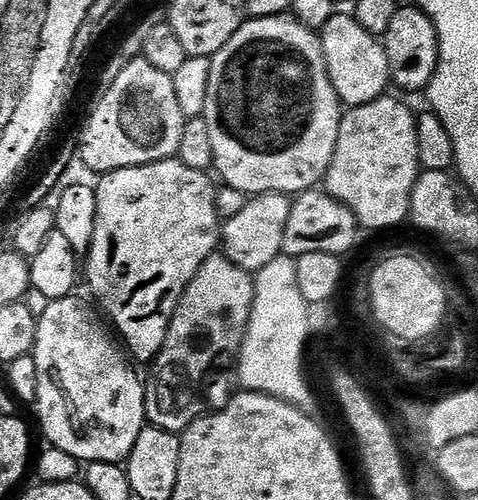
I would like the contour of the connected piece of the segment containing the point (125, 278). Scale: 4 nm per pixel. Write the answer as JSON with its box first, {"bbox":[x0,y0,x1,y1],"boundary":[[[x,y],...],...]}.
{"bbox":[83,159,219,363],"boundary":[[[170,159],[116,169],[96,183],[97,214],[94,235],[83,261],[83,277],[89,280],[89,289],[97,296],[98,303],[109,312],[112,328],[119,337],[121,332],[120,340],[134,362],[149,363],[160,355],[183,291],[201,264],[214,256],[213,248],[216,245],[218,248],[219,218],[215,207],[218,186],[208,176],[206,170],[193,170],[180,159]]]}

